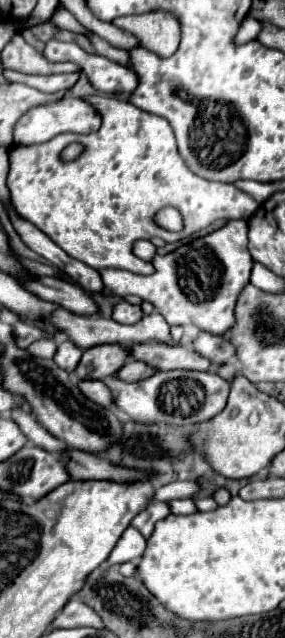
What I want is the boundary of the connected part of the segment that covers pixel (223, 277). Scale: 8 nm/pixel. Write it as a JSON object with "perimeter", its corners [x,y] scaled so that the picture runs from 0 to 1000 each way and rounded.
{"perimeter":[[[811,345],[782,357],[691,373],[586,401],[551,401],[537,417],[544,429],[530,433],[368,420],[354,423],[354,436],[368,451],[404,464],[432,467],[481,461],[530,473],[600,511],[677,508],[712,520],[782,527],[825,511],[825,473],[846,455],[874,445],[874,429],[888,420],[888,404],[867,389],[867,348]]]}

